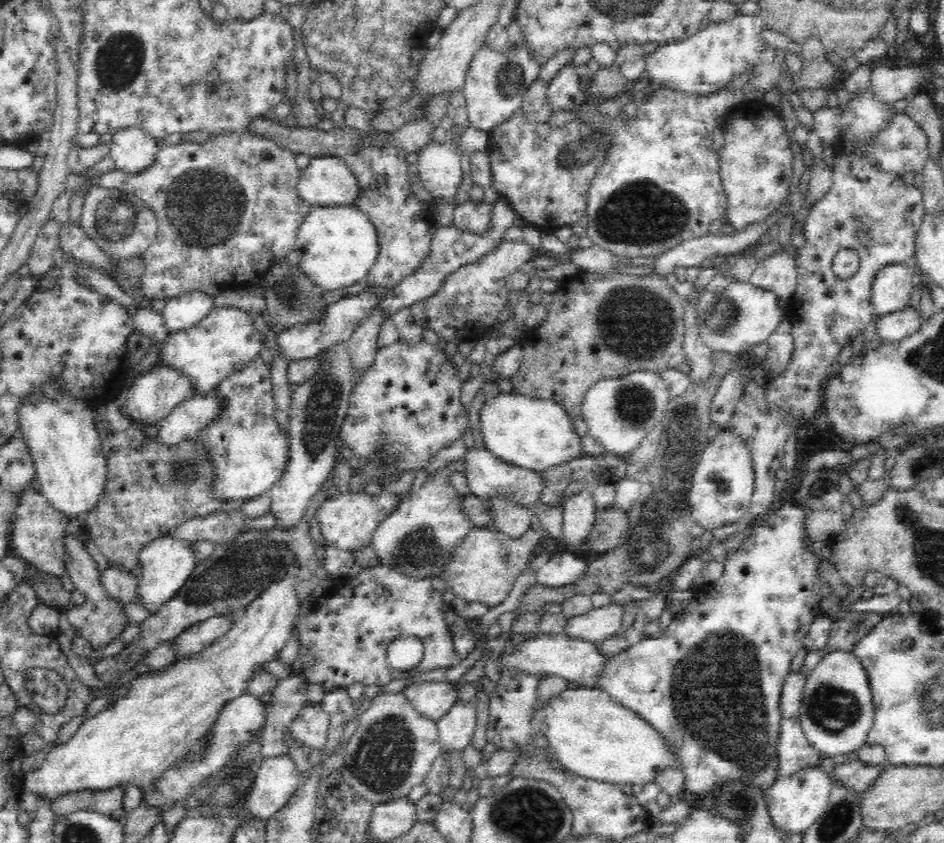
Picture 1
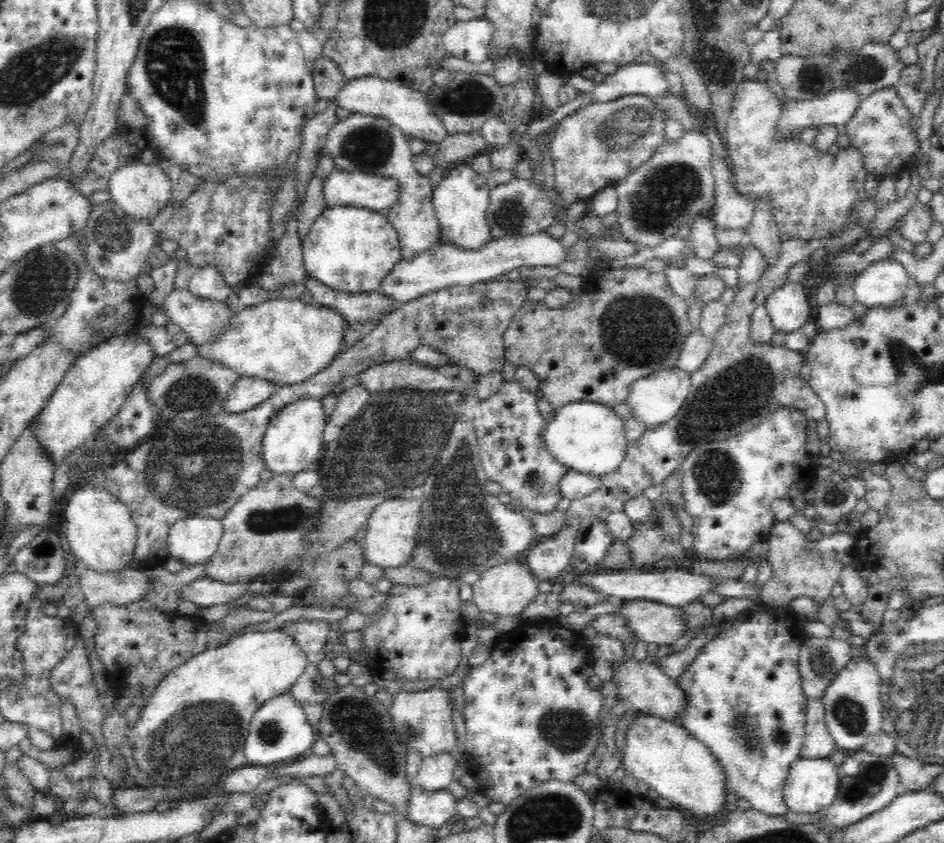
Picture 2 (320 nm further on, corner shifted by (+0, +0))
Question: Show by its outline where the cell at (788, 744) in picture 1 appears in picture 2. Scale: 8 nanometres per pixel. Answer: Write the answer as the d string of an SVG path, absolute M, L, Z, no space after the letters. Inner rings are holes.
M820 699L806 703L804 734L799 758L827 758L835 749L832 738L824 728Z

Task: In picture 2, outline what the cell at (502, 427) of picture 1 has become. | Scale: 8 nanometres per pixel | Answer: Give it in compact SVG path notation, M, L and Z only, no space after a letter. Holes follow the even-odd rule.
M574 401L553 408L550 420L537 428L536 444L566 471L598 475L618 466L625 442L621 419L613 411L593 402Z

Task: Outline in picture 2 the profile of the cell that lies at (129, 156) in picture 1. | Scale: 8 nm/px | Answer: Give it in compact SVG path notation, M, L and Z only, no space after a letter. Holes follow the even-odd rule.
M140 158L133 159L132 162L124 162L116 166L110 173L106 190L110 198L114 199L124 210L136 216L144 216L152 219L156 210L168 200L172 182L168 175L160 169L154 162L142 162Z

